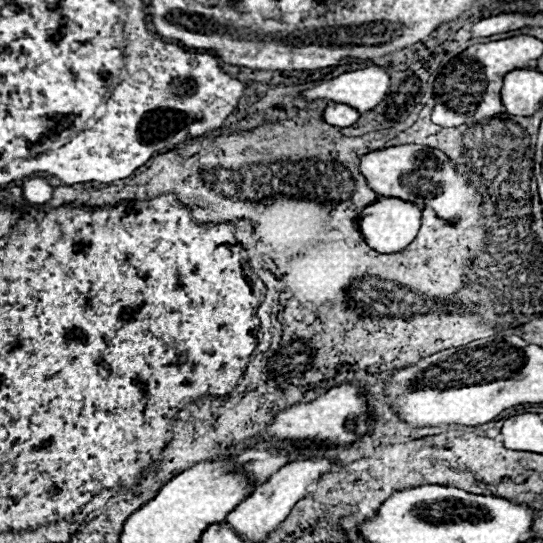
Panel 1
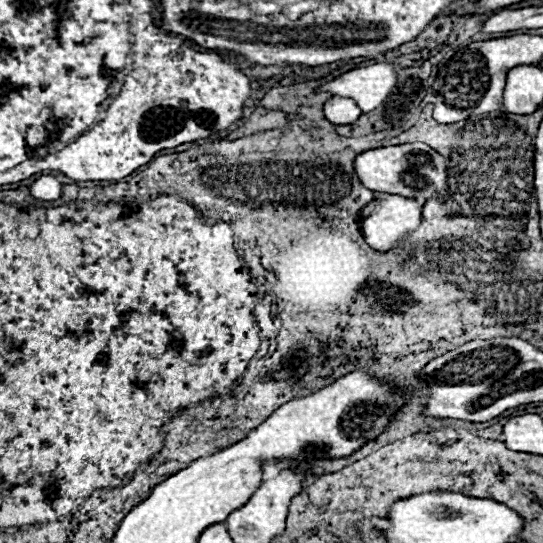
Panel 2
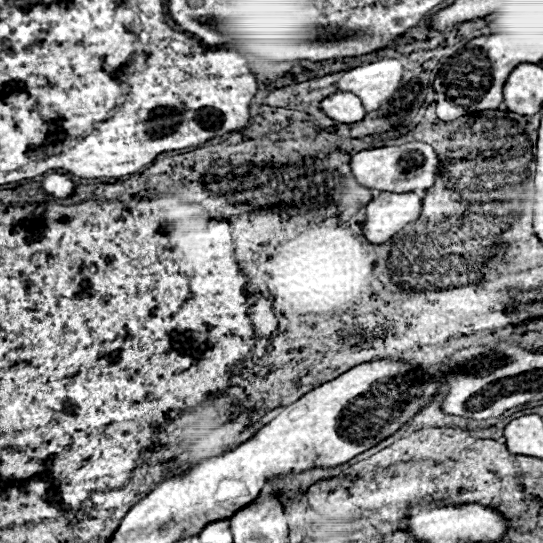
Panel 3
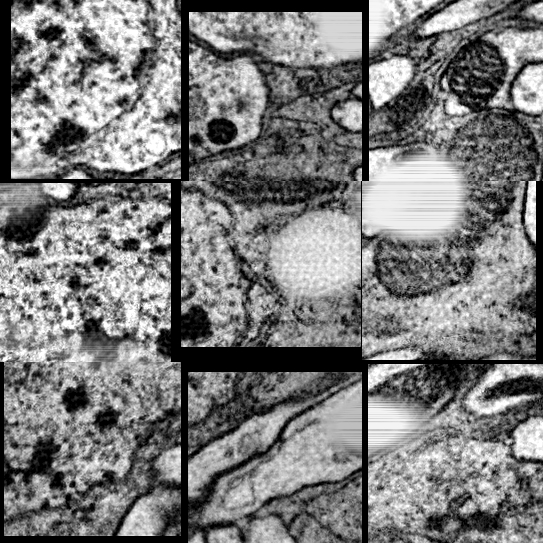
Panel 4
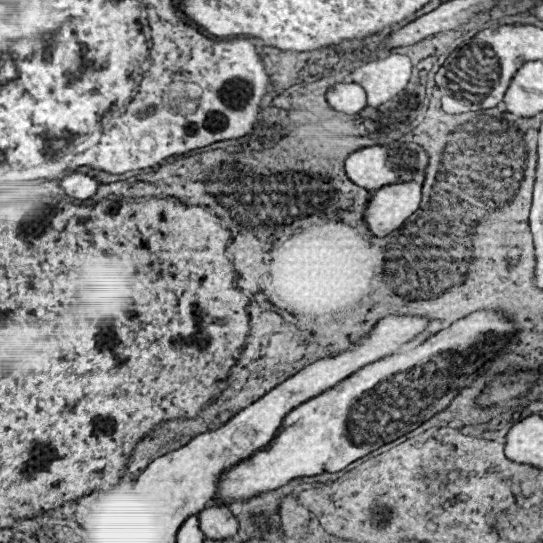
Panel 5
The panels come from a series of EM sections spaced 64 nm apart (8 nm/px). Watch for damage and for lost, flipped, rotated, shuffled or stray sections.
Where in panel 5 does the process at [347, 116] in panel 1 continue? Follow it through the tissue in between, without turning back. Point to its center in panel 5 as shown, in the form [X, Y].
[349, 100]

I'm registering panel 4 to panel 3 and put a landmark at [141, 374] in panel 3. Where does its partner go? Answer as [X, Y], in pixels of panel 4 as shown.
[145, 366]

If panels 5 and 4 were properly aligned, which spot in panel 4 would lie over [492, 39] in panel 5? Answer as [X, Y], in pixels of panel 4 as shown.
[498, 39]

